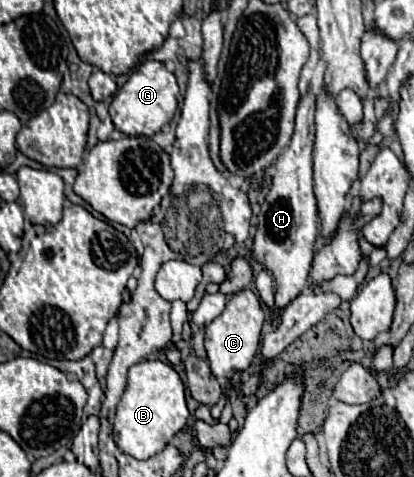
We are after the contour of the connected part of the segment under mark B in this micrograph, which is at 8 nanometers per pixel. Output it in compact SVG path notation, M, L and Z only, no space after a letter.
M145 360L129 368L129 382L115 416L115 444L125 454L147 460L159 454L171 438L185 426L189 410L185 404L185 386L173 366L161 360Z

